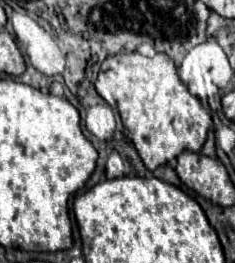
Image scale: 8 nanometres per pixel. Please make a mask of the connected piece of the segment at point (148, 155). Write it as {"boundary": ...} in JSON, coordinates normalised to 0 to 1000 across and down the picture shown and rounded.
{"boundary":[[[587,198],[460,213],[426,251],[409,350],[477,411],[502,411],[519,471],[630,646],[664,646],[774,578],[851,578],[902,479],[894,426],[766,312],[749,243],[698,202],[664,202],[647,221]]]}

